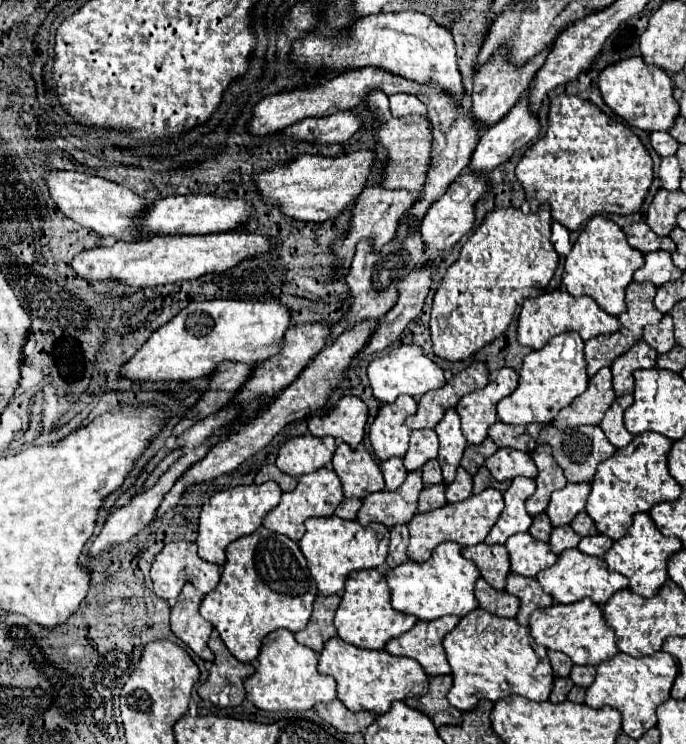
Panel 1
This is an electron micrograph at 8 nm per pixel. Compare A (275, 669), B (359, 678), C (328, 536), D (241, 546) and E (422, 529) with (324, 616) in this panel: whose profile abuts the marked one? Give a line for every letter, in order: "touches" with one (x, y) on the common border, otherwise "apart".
A: touches (304, 645)
B: touches (325, 643)
C: touches (330, 595)
D: touches (310, 616)
E: apart

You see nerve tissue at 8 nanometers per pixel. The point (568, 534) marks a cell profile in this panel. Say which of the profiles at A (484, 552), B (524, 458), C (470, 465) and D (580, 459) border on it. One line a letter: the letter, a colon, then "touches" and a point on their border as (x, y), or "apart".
A: apart
B: apart
C: apart
D: apart

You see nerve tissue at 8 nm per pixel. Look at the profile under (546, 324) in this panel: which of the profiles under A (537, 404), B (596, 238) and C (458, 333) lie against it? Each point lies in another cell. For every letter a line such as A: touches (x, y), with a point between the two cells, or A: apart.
A: touches (561, 333)
B: touches (592, 299)
C: touches (532, 296)

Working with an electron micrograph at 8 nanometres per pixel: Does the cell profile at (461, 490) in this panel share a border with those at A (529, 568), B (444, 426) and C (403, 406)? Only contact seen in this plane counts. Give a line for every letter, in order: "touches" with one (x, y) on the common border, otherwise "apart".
A: apart
B: touches (454, 477)
C: apart

